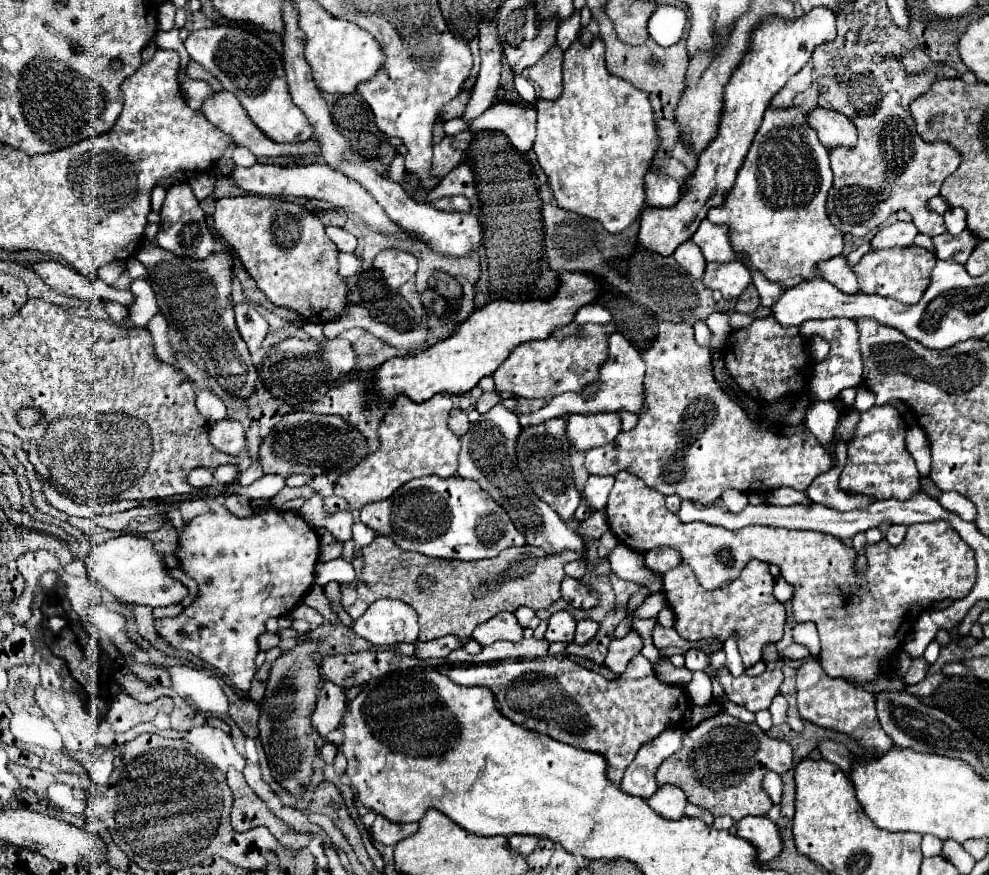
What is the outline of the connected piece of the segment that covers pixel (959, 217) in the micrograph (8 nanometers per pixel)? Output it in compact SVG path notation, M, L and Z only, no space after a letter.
M947 209L943 219L945 219L947 231L953 233L953 235L959 235L967 227L967 223L965 223L965 211L963 209Z

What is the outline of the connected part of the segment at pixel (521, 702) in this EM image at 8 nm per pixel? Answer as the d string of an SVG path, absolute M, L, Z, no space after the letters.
M643 655L629 661L625 673L611 681L581 667L571 657L543 657L533 661L507 659L469 667L459 665L449 667L445 675L457 685L489 687L495 693L501 715L513 723L545 733L577 749L601 753L607 759L607 777L615 785L619 785L625 767L629 767L639 747L655 739L665 727L677 727L689 709L689 699L681 695L681 687L661 683Z

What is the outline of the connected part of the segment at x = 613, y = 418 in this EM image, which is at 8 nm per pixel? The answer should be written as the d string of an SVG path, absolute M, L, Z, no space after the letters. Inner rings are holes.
M595 413L595 415L569 415L567 435L569 443L577 451L589 451L593 447L603 447L621 431L621 421L617 413Z

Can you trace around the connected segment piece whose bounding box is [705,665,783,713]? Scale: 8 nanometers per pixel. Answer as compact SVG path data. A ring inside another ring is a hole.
M707 665L705 673L709 677L715 677L721 683L725 697L729 701L753 713L767 709L771 705L771 699L779 693L781 683L783 683L783 673L779 669L765 671L757 677L749 677L749 675L733 677L727 667L715 669L713 665Z

